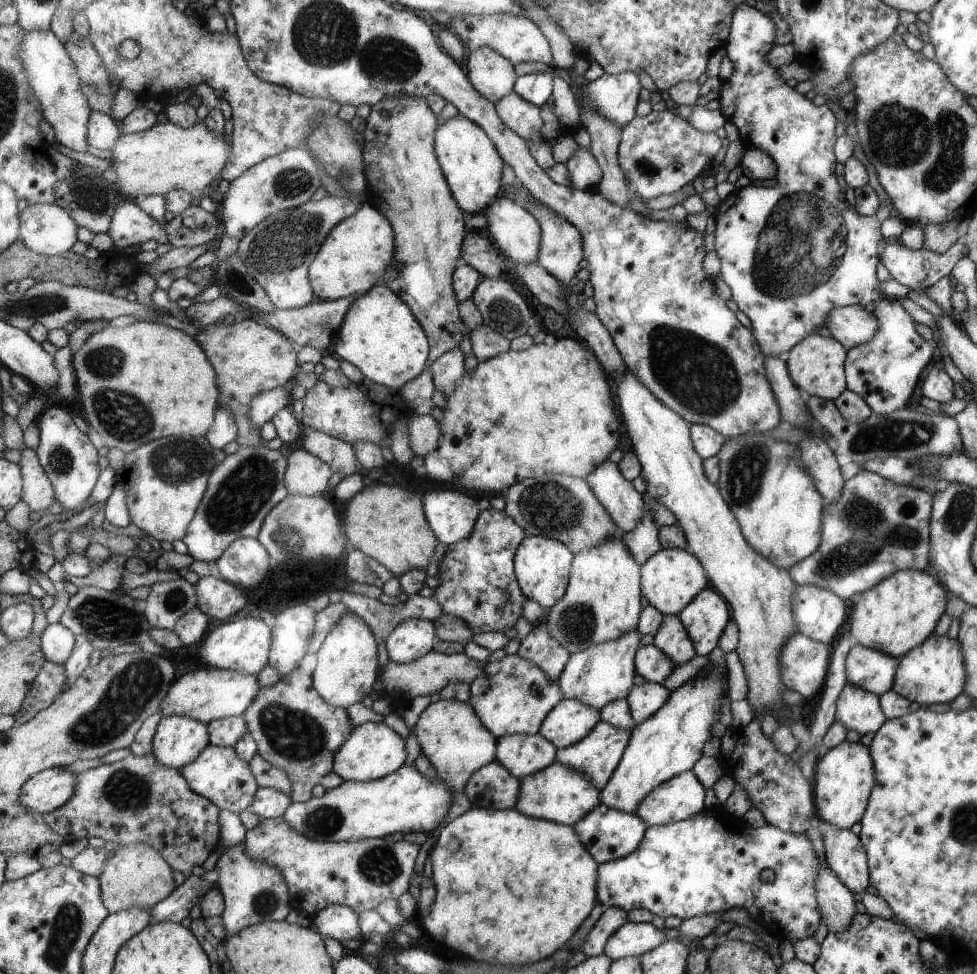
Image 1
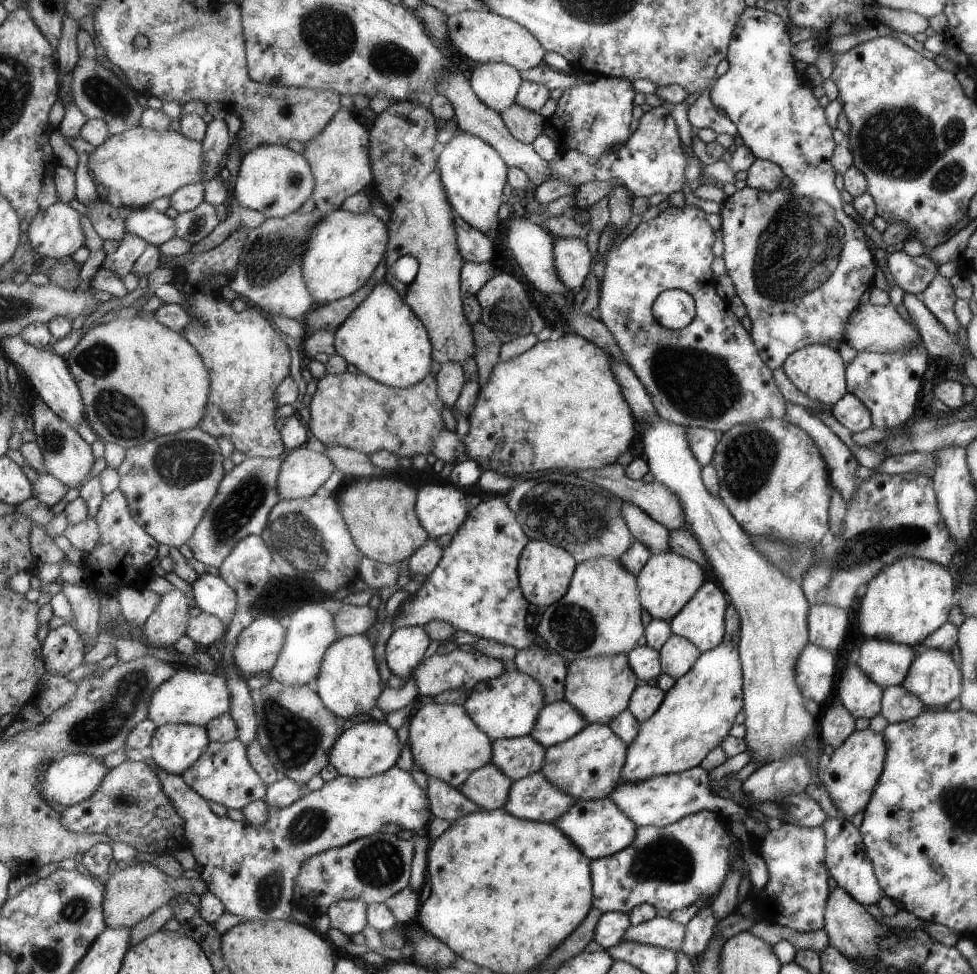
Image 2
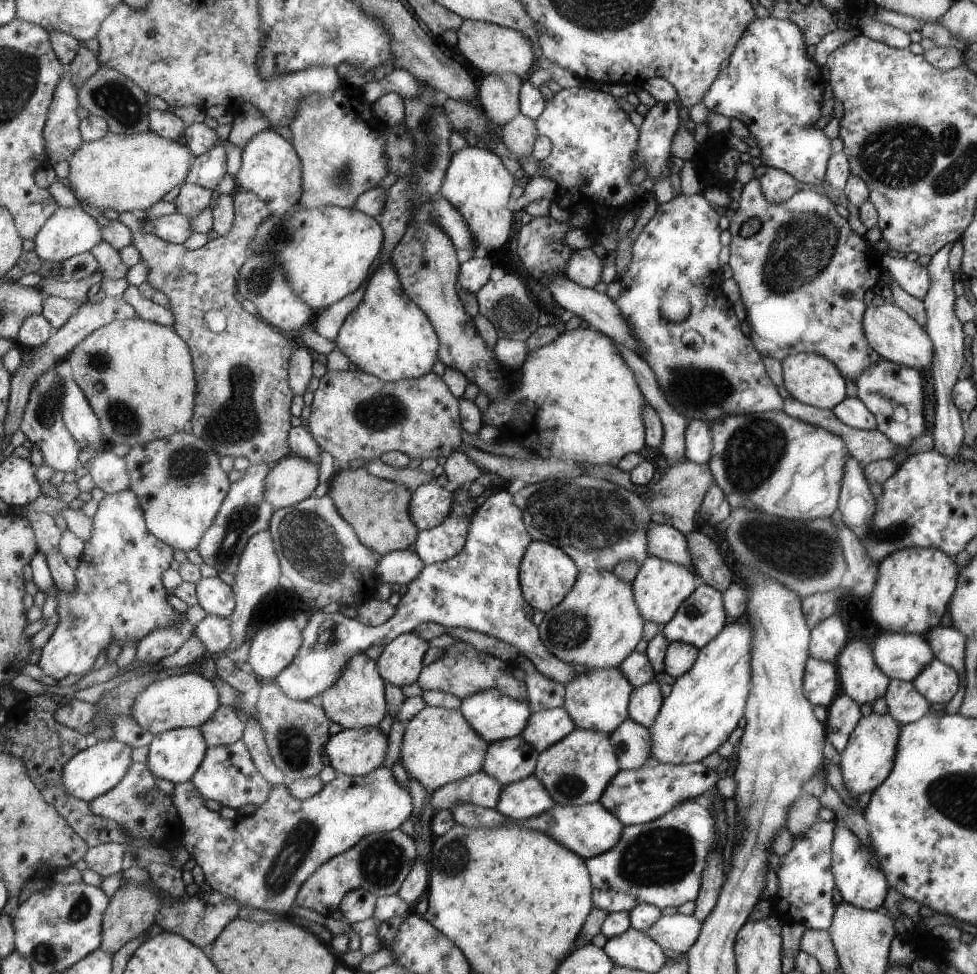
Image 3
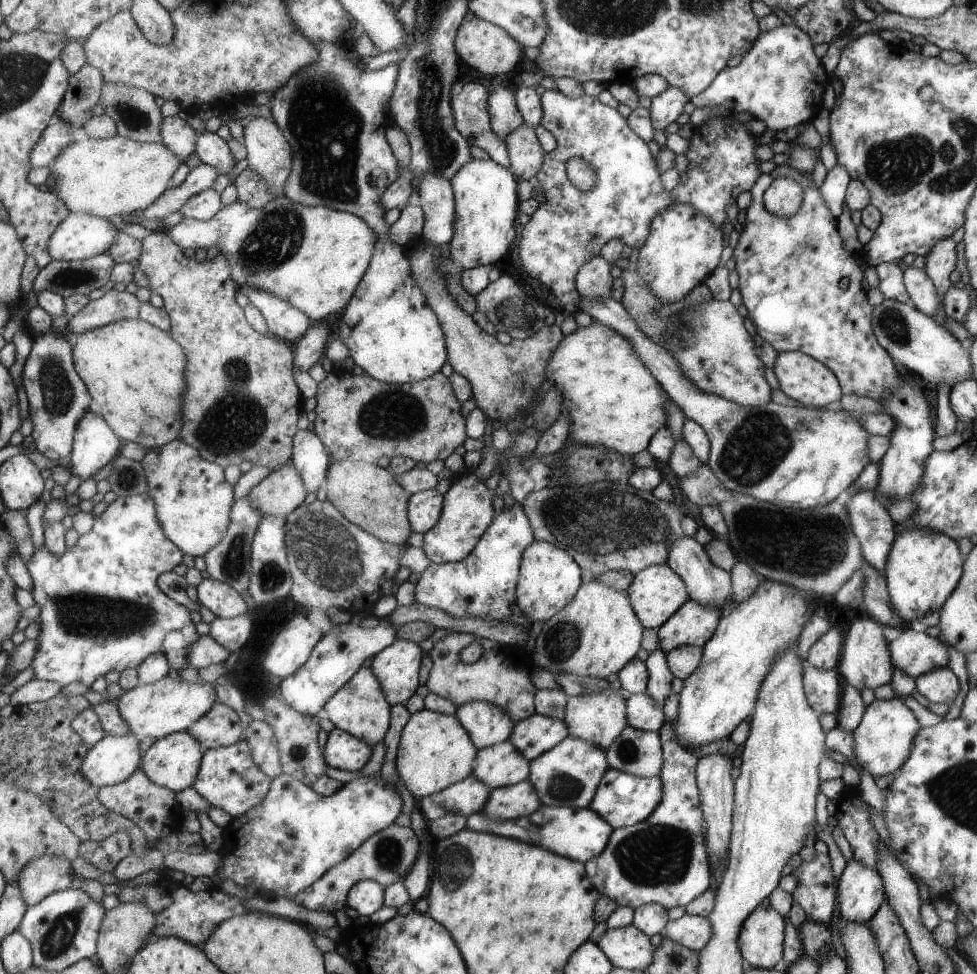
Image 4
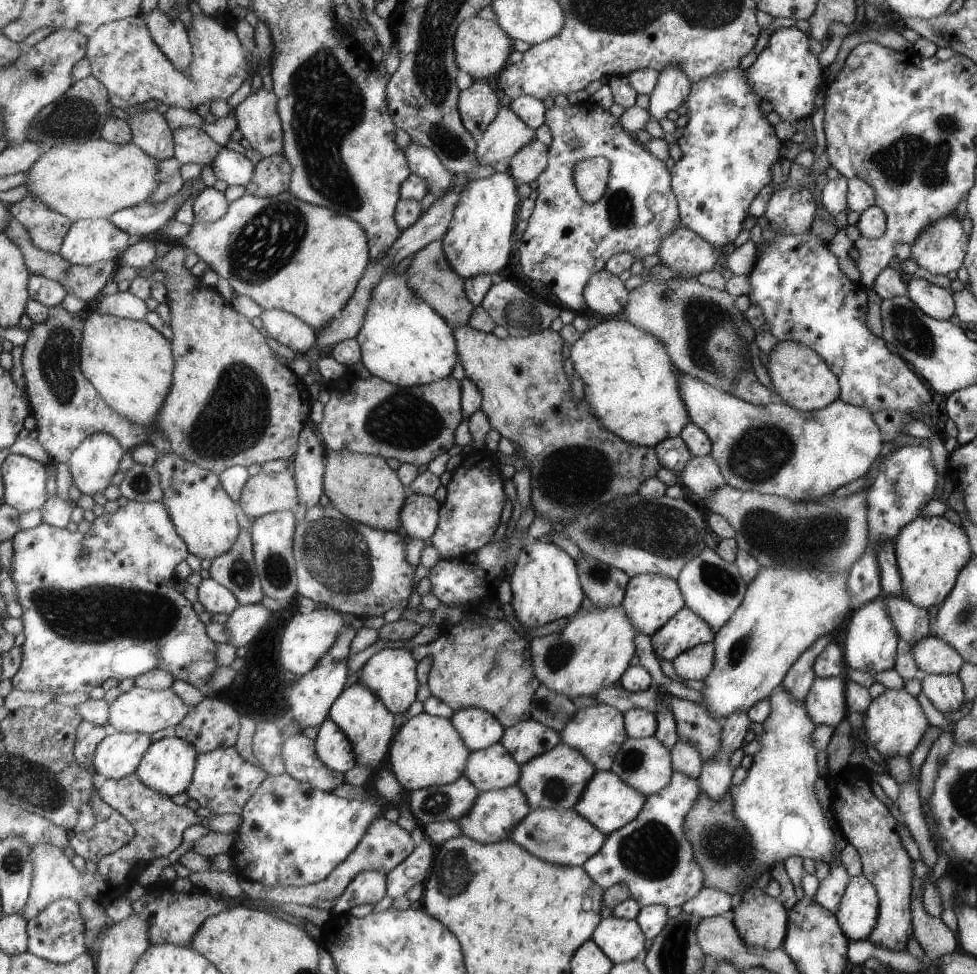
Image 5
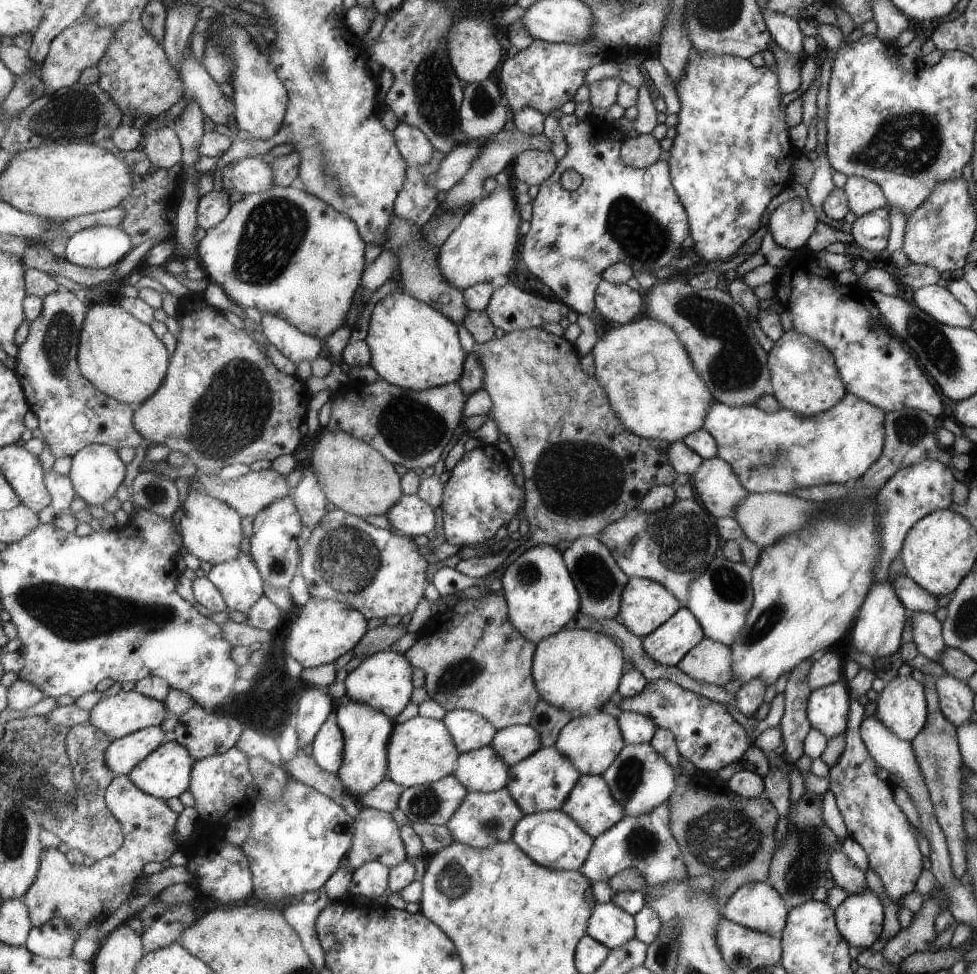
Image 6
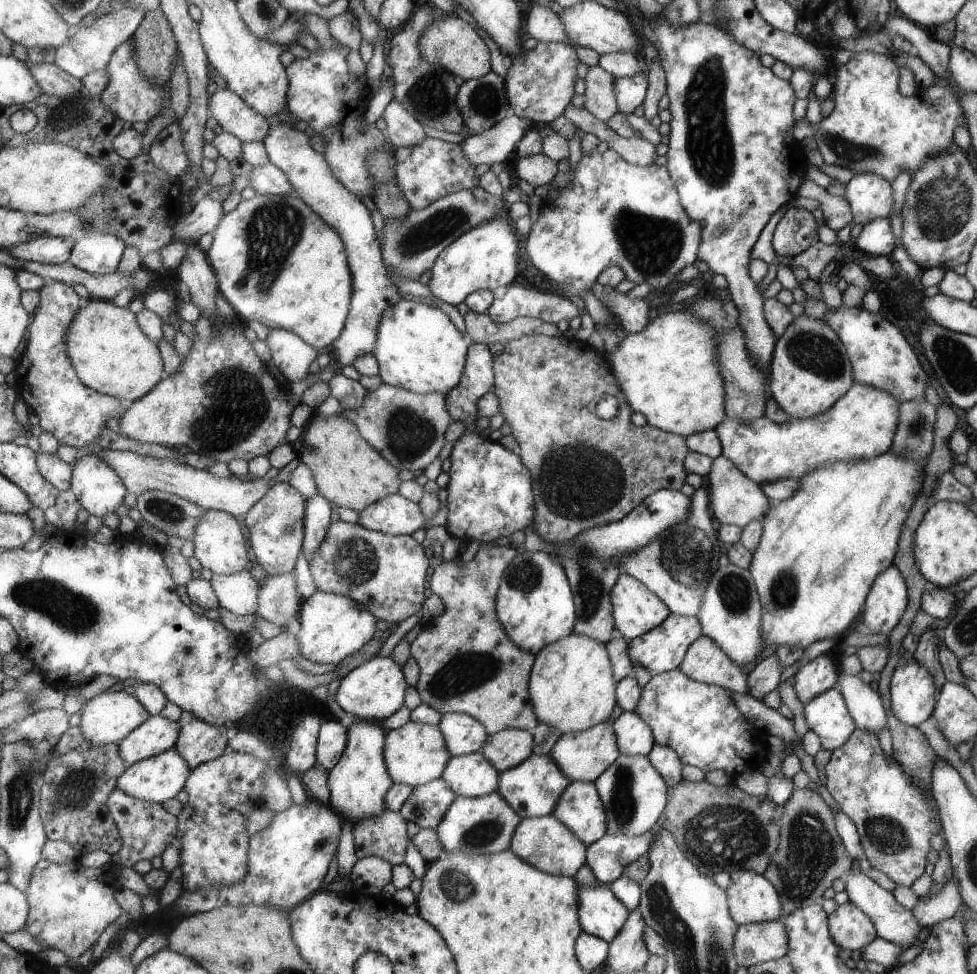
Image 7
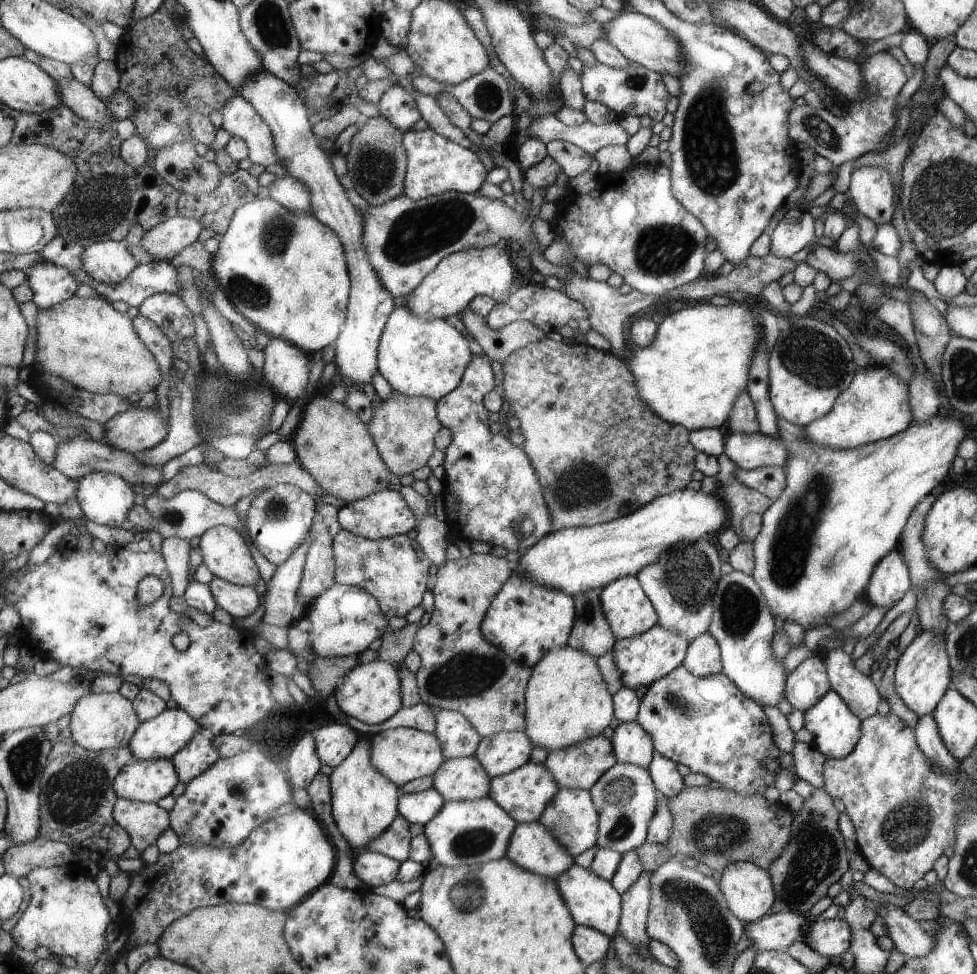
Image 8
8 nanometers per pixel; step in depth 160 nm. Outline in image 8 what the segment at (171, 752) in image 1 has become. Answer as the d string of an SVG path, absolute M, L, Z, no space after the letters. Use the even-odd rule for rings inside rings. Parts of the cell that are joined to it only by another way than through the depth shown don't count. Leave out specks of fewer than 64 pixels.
M172 757L139 759L125 766L113 782L119 797L130 801L158 803L170 795L180 778Z

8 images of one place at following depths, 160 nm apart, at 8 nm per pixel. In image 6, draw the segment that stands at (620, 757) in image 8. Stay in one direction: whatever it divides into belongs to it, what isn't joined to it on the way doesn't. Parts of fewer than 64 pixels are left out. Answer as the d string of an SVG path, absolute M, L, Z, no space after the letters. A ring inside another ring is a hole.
M621 711L616 719L625 745L650 743L656 734L656 723L652 717L633 711Z

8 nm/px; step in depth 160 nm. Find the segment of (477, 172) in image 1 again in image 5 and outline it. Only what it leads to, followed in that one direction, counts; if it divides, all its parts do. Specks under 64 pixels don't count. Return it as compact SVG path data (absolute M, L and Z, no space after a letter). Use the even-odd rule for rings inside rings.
M494 172L491 176L482 179L471 179L461 195L461 202L456 208L456 214L450 224L447 234L442 238L444 251L452 267L464 278L473 275L492 275L501 270L511 254L511 234L515 228L515 214L517 214L519 198L515 194L515 184L509 174Z

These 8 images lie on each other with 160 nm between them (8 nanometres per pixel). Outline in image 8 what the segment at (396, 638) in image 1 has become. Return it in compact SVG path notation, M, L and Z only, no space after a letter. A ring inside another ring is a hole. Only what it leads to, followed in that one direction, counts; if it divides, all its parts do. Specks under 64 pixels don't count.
M379 658L367 664L359 663L344 676L343 684L335 690L335 696L337 709L354 722L362 720L368 725L380 725L404 707L399 666Z

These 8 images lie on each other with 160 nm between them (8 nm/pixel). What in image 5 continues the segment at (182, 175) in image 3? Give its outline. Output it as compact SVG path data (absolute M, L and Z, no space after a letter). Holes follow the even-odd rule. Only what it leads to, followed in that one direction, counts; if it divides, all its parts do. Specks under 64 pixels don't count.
M103 138L97 140L89 140L87 142L69 142L60 144L59 146L51 148L50 151L43 153L41 158L33 164L29 169L29 176L26 180L26 186L28 188L29 195L36 196L42 203L49 205L51 210L61 213L62 215L72 218L74 221L79 219L108 219L112 214L123 210L124 208L138 205L139 203L145 203L149 201L151 193L157 190L159 184L163 184L159 180L159 172L161 170L161 164L157 159L154 159L149 153L146 153L140 146L137 146L134 142L129 144L115 144L105 140Z

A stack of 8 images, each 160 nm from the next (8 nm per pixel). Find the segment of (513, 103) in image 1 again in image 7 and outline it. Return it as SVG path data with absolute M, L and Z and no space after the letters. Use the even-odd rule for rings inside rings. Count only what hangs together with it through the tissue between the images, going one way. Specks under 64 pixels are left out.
M541 153L520 158L515 166L515 174L519 179L525 180L532 187L550 183L557 172L557 163Z

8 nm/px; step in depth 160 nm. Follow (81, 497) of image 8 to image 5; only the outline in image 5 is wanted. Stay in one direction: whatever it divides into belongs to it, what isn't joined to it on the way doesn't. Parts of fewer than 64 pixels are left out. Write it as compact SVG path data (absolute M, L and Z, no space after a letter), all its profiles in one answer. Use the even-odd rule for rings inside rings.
M95 435L85 440L73 454L71 463L74 486L93 499L113 484L126 450L109 435Z

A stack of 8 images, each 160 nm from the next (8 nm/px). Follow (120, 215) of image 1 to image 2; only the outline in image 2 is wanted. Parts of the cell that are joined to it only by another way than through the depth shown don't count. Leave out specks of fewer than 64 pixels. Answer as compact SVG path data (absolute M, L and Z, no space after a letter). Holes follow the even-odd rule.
M149 206L124 211L128 233L142 236L151 245L163 246L176 236L176 220Z

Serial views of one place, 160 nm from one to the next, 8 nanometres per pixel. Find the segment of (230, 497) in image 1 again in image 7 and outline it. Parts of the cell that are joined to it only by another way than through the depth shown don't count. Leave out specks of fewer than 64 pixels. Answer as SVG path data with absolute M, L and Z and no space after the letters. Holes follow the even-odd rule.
M249 570L232 575L215 574L210 581L221 607L238 615L255 615L255 612L258 612L260 586L249 574Z

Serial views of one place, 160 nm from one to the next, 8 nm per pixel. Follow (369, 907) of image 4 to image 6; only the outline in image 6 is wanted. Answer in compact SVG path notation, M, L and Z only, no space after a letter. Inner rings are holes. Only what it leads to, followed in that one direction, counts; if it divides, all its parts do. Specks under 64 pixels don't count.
M371 861L355 870L350 884L352 896L365 896L372 903L389 889L390 868L382 862Z

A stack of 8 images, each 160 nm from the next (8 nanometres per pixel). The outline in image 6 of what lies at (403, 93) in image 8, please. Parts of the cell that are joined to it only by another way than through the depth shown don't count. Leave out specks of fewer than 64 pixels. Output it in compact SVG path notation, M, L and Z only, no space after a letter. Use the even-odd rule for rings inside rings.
M399 121L393 131L401 154L409 165L424 165L431 160L435 150L434 144L419 127Z

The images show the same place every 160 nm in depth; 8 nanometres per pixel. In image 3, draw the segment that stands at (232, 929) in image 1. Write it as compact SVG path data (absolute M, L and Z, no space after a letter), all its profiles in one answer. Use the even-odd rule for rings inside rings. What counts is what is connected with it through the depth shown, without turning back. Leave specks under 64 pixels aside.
M383 765L365 776L340 773L319 794L305 800L298 799L287 783L276 785L267 802L253 814L234 819L225 819L219 812L211 810L193 781L176 784L171 796L183 824L180 836L183 846L203 868L210 888L238 900L245 907L284 915L291 914L291 906L296 905L301 887L319 867L334 856L351 850L368 834L399 828L414 811L412 792L405 790L397 782L393 770Z

